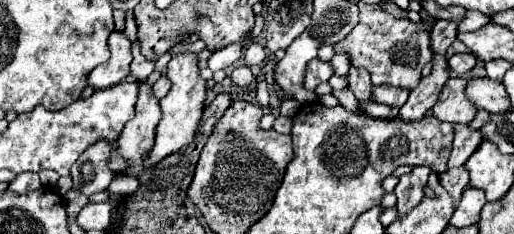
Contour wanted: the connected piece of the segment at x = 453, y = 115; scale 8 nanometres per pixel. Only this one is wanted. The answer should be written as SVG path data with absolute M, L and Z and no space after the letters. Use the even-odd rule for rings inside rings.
M462 76L450 78L446 86L440 92L438 102L434 104L434 116L442 122L452 122L452 124L470 124L478 112L478 108L468 100L464 94L468 80Z

